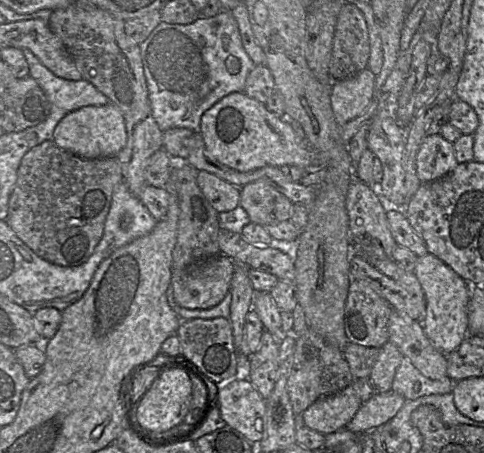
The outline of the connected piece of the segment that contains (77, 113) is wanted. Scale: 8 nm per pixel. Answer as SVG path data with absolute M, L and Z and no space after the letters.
M112 102L101 106L82 107L68 113L57 124L53 141L61 149L85 159L116 157L127 143L124 116Z

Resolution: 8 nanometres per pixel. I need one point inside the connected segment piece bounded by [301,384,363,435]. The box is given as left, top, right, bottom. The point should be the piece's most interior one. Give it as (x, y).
(328, 414)

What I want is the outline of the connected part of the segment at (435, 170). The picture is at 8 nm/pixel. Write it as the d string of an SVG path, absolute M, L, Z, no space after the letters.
M440 133L429 135L423 140L417 152L416 173L422 183L427 183L445 176L457 164L453 143L444 139Z

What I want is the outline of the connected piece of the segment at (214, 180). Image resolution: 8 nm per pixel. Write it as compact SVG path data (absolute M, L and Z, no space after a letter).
M199 171L197 183L207 201L218 213L231 211L239 206L241 187L236 187L207 171Z

